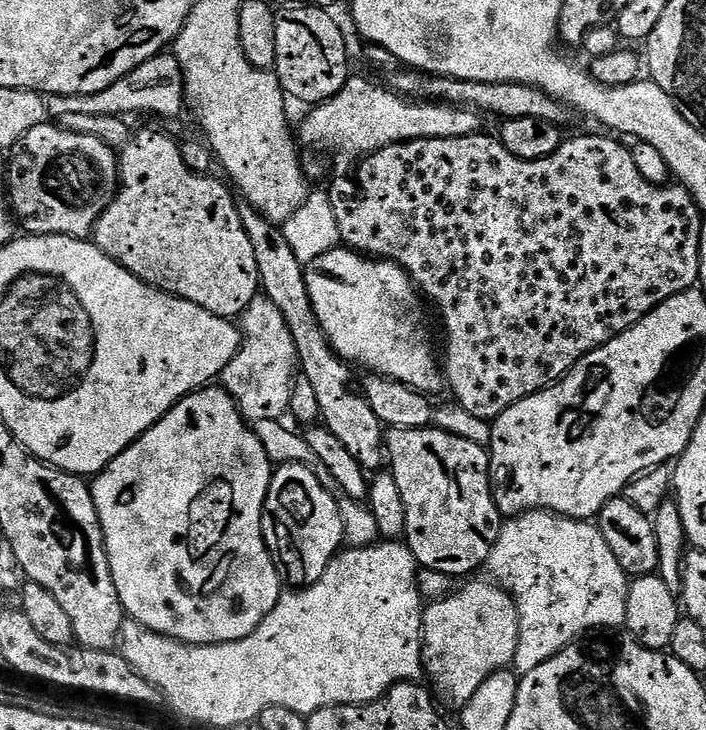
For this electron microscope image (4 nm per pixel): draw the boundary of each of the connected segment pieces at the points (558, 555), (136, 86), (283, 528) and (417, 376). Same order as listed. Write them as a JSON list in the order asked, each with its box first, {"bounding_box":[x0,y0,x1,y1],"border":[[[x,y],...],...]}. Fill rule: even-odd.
[{"bounding_box":[486,512,630,673],"border":[[[523,512],[501,527],[498,542],[494,550],[490,550],[486,572],[512,595],[516,604],[520,641],[514,664],[521,673],[538,670],[542,662],[550,662],[550,658],[577,643],[585,634],[595,633],[592,632],[595,628],[616,628],[624,624],[630,577],[624,573],[622,566],[618,566],[614,550],[610,550],[595,523],[571,520],[569,516],[558,516],[555,512]]]},{"bounding_box":[54,52,186,118],"border":[[[163,52],[155,56],[149,62],[144,62],[125,78],[114,82],[106,90],[92,95],[58,95],[54,98],[56,109],[55,117],[65,114],[92,114],[110,116],[129,116],[128,114],[154,114],[157,118],[177,118],[184,110],[186,97],[184,95],[184,72],[178,62],[175,53]]]},{"bounding_box":[262,464,345,590],"border":[[[286,464],[273,471],[264,503],[262,530],[281,581],[292,590],[309,588],[318,582],[345,543],[344,519],[334,498],[311,470],[301,464]]]},{"bounding_box":[304,246,446,394],"border":[[[347,246],[330,250],[307,265],[304,273],[306,286],[310,290],[310,302],[318,322],[330,342],[330,346],[340,355],[341,360],[357,360],[369,373],[387,376],[410,385],[415,392],[433,394],[443,389],[446,377],[441,361],[432,353],[432,336],[428,333],[428,320],[424,317],[424,308],[420,305],[421,293],[405,272],[391,260],[381,260],[352,251]]]}]

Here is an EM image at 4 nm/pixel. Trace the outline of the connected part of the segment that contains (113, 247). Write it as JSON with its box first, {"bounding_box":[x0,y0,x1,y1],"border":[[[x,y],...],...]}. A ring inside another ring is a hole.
{"bounding_box":[94,130,261,317],"border":[[[160,130],[153,136],[137,131],[119,153],[118,163],[120,187],[112,205],[98,218],[94,229],[95,244],[152,288],[181,296],[215,316],[239,317],[251,306],[261,287],[258,262],[254,262],[254,246],[250,246],[250,238],[242,226],[240,204],[233,189],[223,179],[215,180],[215,175],[190,170],[180,153],[180,144]]]}

